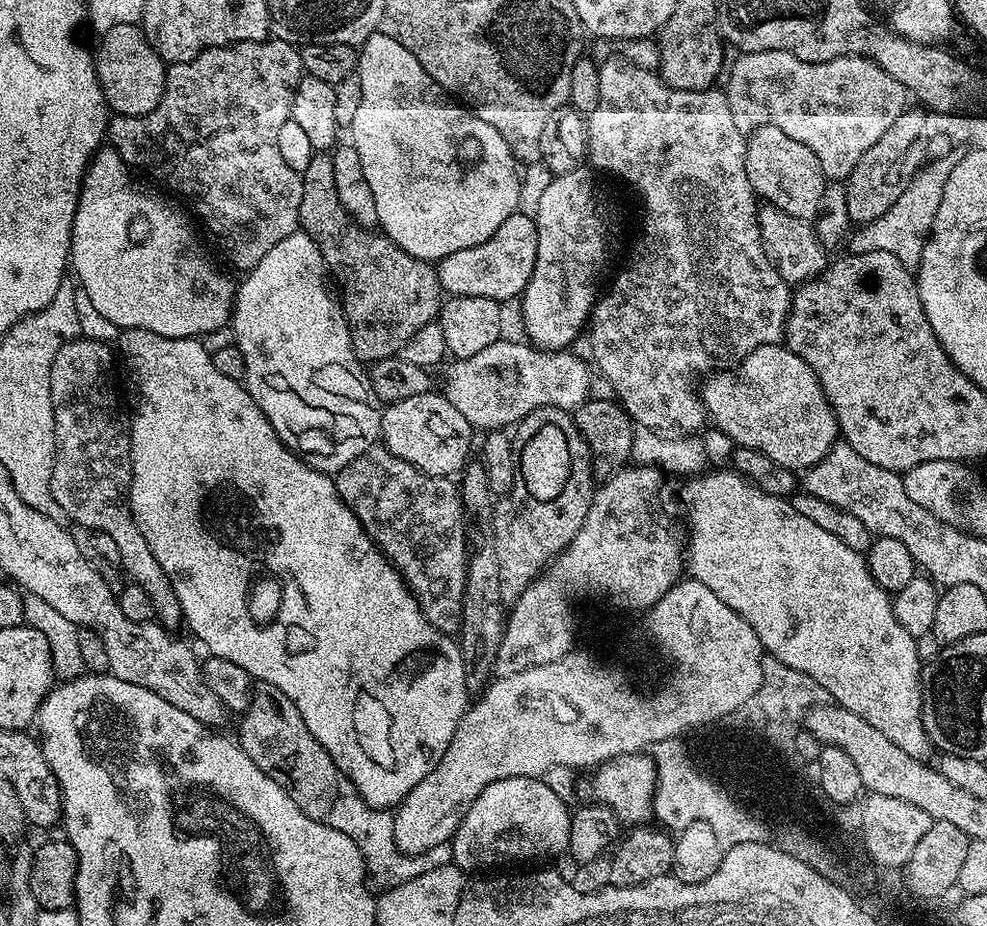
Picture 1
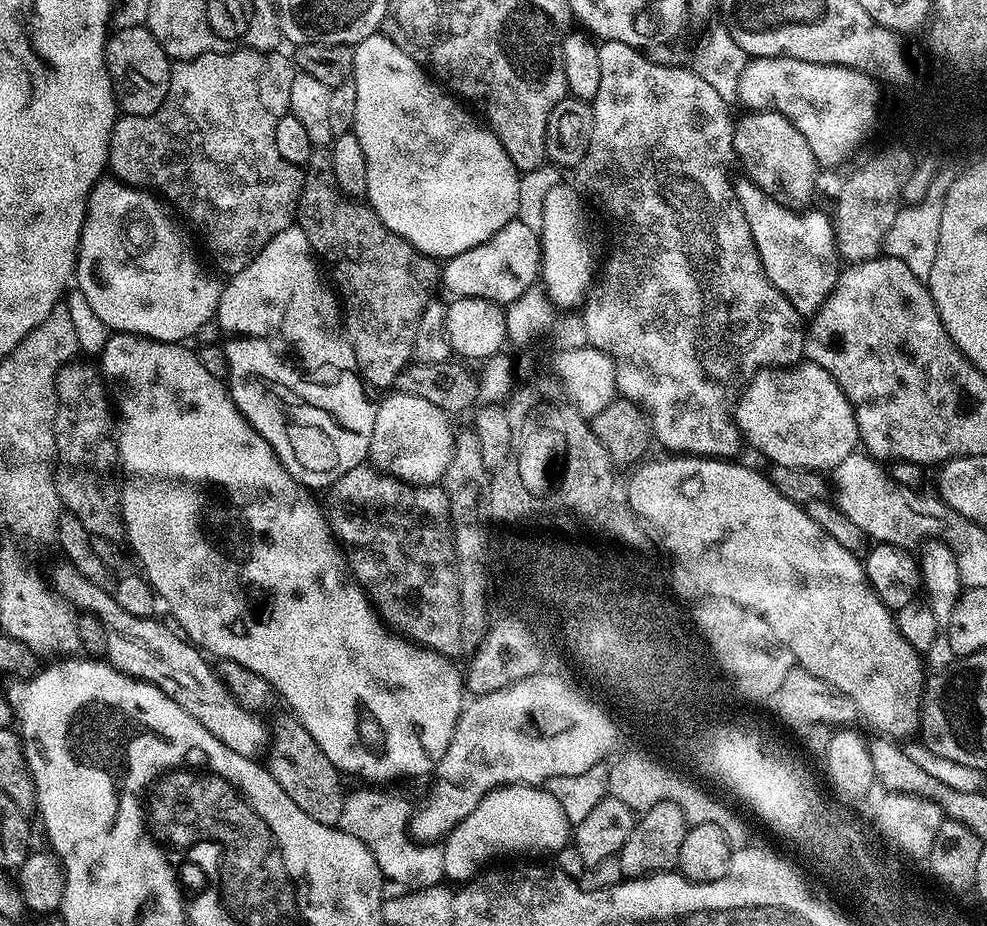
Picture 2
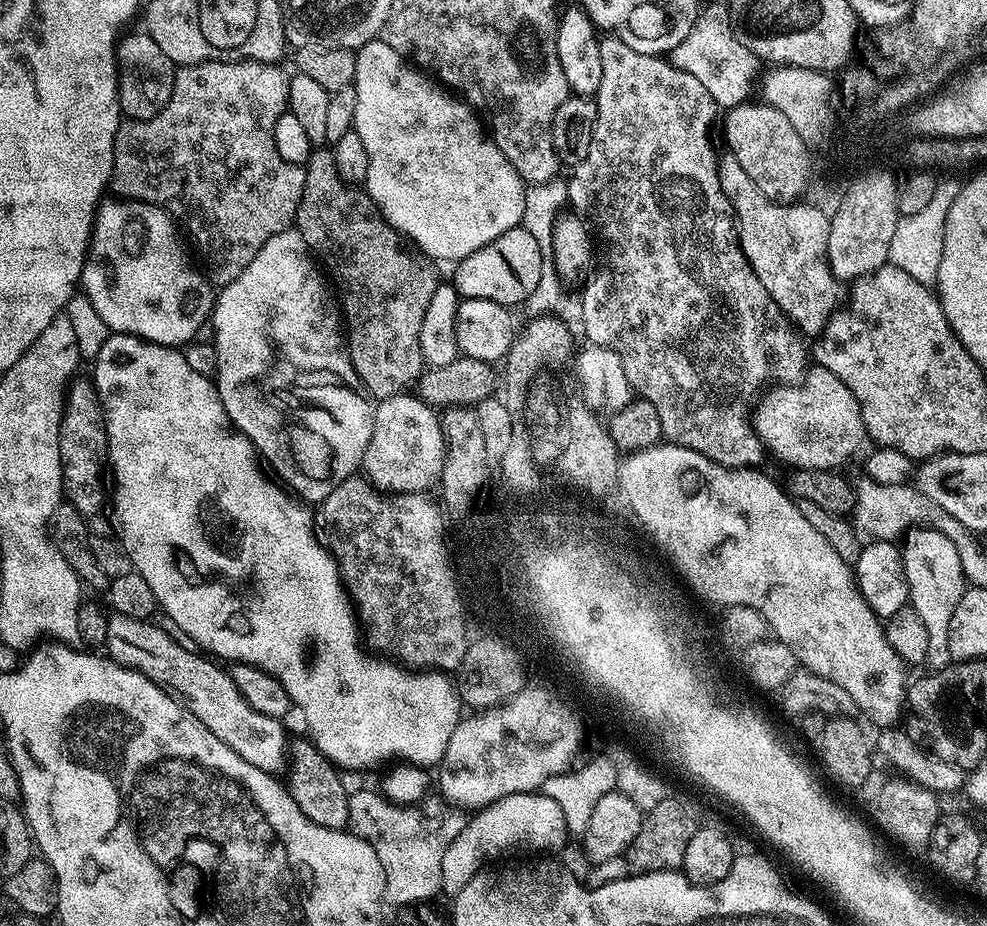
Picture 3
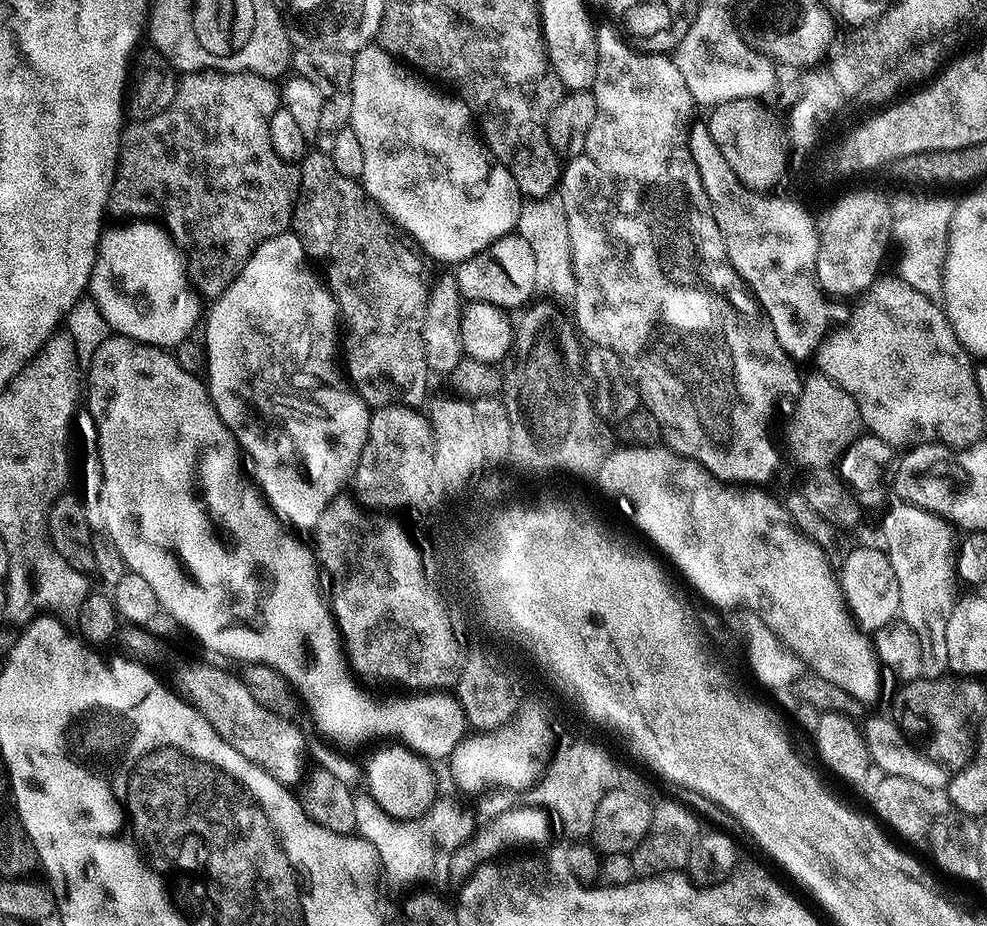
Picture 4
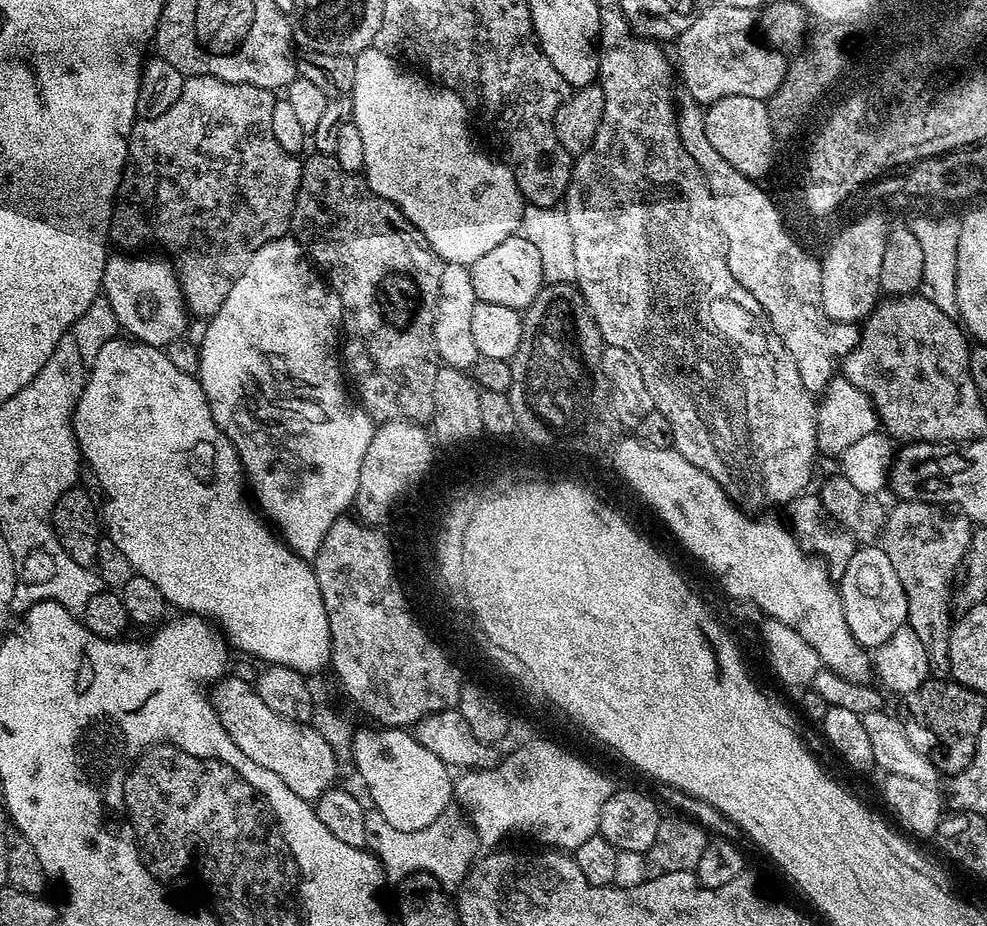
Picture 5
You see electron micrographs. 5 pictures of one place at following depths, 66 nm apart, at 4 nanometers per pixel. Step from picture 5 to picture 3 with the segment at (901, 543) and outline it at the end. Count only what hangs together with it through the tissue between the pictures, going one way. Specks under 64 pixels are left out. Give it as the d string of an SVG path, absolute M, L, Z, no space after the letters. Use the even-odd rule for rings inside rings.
M913 526L903 537L902 555L910 607L922 618L922 622L926 622L926 632L932 644L932 652L935 657L940 657L944 643L948 641L950 614L954 614L954 606L958 606L958 598L962 598L966 587L958 550L954 542L946 538L946 534L933 528Z

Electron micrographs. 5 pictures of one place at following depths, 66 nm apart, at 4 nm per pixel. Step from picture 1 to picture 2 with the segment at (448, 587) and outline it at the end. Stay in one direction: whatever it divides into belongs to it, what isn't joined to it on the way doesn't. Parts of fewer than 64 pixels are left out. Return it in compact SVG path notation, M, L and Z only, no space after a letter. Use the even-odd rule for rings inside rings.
M362 463L342 474L342 478L338 478L332 485L330 495L332 505L327 505L326 515L335 535L345 545L348 543L352 547L350 572L359 587L375 601L385 617L393 616L404 627L403 633L410 640L433 648L435 652L441 652L449 658L456 658L460 652L460 643L465 643L466 637L459 609L453 516L443 487L410 484L375 466Z

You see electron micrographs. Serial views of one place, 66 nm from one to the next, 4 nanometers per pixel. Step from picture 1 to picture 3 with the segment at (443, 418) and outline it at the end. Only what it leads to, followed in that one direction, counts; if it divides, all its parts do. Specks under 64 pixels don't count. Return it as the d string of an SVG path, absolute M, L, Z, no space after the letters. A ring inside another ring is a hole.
M397 394L385 396L374 408L374 430L370 434L370 442L366 446L366 454L362 465L367 479L377 488L395 492L427 493L428 487L435 485L442 474L444 465L444 428L440 425L437 409L424 403L419 395Z

